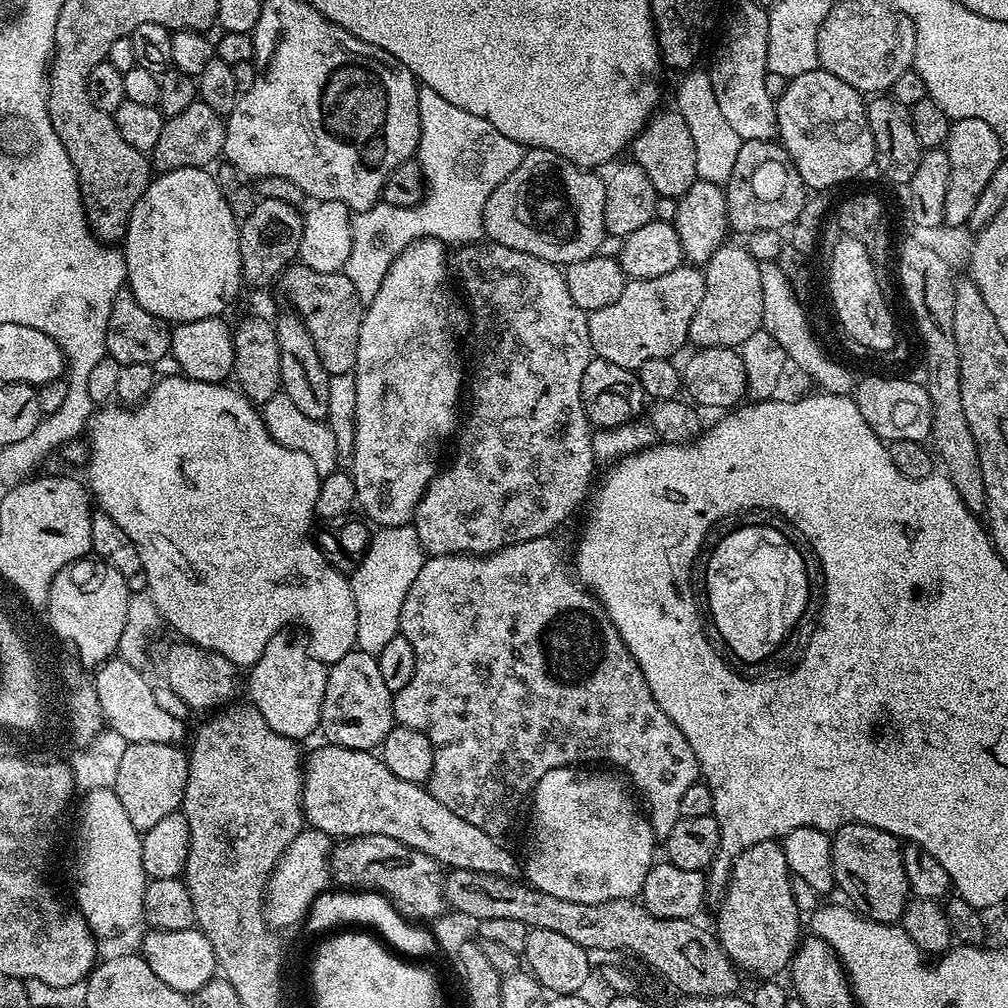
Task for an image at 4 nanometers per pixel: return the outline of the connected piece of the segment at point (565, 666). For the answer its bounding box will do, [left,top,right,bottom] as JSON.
[392,535,701,838]

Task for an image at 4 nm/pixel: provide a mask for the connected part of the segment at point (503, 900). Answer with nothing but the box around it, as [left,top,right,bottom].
[444,868,741,996]

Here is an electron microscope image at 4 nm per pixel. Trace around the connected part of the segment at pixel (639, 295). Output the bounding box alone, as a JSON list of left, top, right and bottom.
[588,266,704,370]

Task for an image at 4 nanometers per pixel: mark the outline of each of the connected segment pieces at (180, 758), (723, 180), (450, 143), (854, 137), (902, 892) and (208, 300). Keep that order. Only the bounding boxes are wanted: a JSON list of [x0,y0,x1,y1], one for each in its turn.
[[114,742,188,834],[675,70,742,186],[342,87,525,302],[775,67,876,193],[831,824,910,924],[122,168,242,324]]

